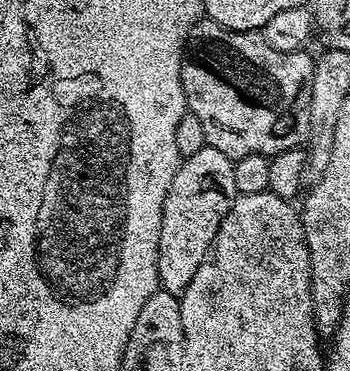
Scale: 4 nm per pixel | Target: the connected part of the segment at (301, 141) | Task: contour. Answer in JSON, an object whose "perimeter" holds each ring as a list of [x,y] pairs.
{"perimeter":[[[199,20],[189,32],[180,65],[184,105],[187,113],[198,116],[206,132],[206,143],[227,158],[237,160],[251,154],[271,156],[303,147],[310,132],[311,77],[314,58],[304,50],[278,52],[266,44],[263,33],[255,30],[228,30],[211,20]]]}

